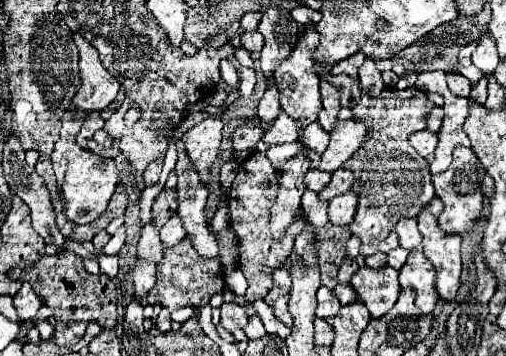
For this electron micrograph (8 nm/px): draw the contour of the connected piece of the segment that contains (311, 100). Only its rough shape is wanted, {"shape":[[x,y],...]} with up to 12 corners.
{"shape":[[304,26],[274,68],[282,110],[300,128],[318,118],[318,32]]}

